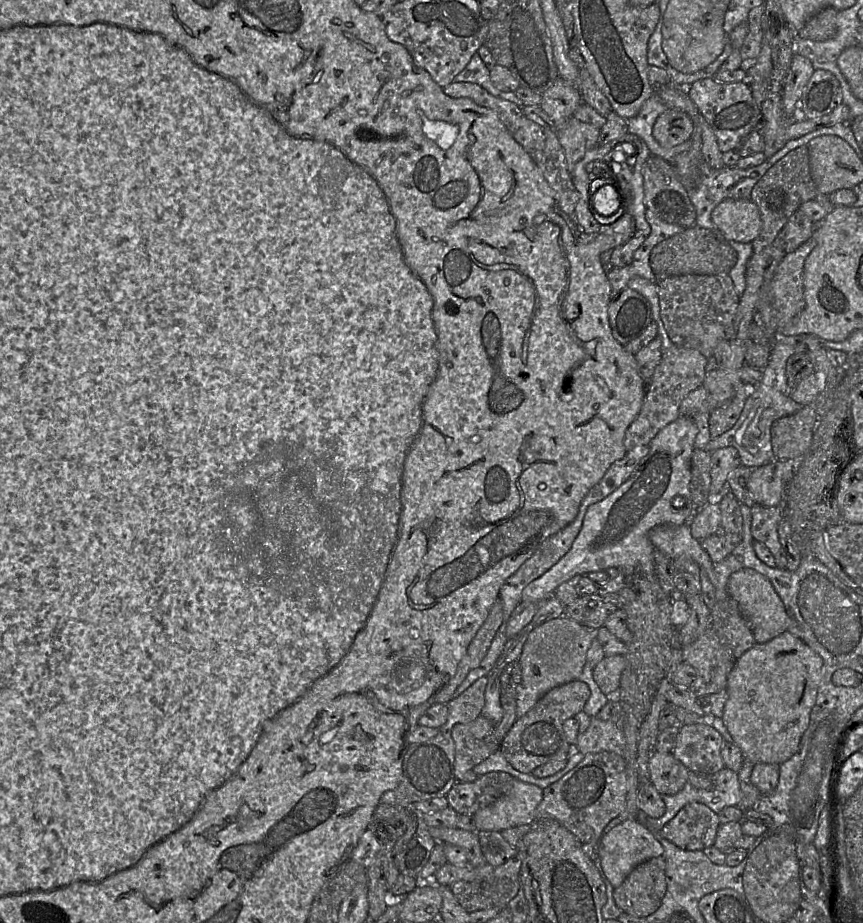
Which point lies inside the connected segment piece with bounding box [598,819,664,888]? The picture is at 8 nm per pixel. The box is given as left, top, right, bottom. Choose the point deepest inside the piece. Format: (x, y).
(630, 843)

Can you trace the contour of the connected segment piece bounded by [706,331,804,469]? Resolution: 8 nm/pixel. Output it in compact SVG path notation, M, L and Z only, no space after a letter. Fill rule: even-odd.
M776 331L769 362L762 370L761 383L749 389L748 397L734 426L720 436L711 438L706 450L712 452L718 448L734 447L738 451L741 464L752 469L775 460L771 443L772 423L781 417L796 413L803 407L787 393L788 381L785 372L786 361L794 354L794 346L802 340L803 336L783 336Z

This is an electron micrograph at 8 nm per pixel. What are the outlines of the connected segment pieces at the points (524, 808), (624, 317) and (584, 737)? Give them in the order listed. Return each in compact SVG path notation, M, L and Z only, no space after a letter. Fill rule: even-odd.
M515 779L509 792L473 815L476 832L501 832L515 826L532 825L542 799L543 789Z
M629 286L613 293L608 315L612 335L622 346L639 337L653 320L649 301Z
M591 718L587 730L580 734L574 747L582 754L613 752L624 757L626 739L619 723Z

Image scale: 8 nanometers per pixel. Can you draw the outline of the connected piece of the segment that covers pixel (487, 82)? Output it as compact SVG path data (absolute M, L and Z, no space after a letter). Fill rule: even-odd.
M476 52L466 67L454 78L453 82L469 82L478 84L493 96L513 102L518 106L523 107L523 103L517 97L515 92L503 92L493 85L489 76L489 70L490 69L486 67Z

